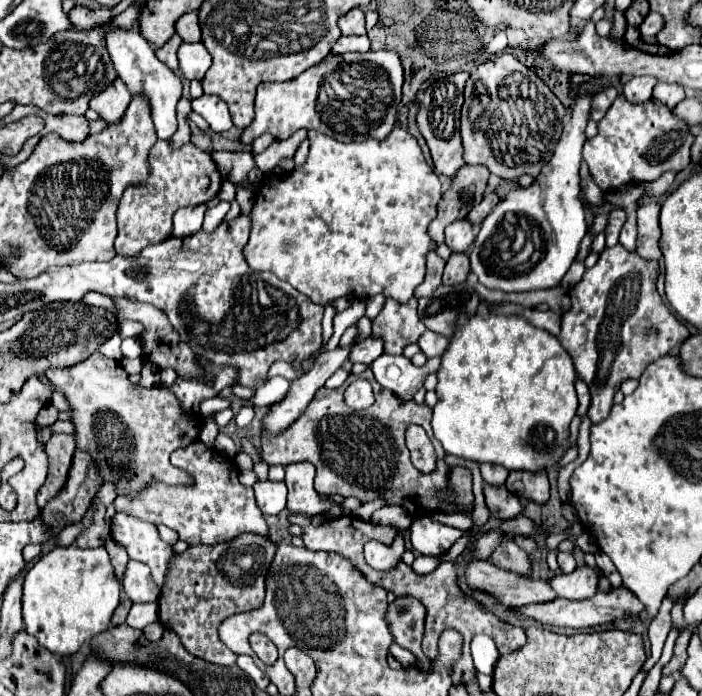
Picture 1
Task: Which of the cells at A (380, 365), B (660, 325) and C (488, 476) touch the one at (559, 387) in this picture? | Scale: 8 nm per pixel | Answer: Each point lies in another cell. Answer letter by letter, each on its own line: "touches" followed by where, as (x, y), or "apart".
A: touches (439, 364)
B: touches (569, 355)
C: touches (495, 463)

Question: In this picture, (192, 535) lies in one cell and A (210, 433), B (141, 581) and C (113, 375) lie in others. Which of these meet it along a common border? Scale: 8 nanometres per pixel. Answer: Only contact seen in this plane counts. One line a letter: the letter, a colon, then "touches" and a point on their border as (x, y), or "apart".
A: touches (205, 445)
B: apart
C: touches (173, 465)

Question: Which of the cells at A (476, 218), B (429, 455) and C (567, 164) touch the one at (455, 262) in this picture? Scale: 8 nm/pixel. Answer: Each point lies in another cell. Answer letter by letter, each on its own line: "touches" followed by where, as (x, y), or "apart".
A: apart
B: apart
C: touches (469, 263)

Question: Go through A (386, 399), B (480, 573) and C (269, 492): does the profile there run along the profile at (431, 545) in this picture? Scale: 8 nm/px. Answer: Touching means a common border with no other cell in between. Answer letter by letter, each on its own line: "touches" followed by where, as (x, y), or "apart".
A: touches (420, 517)
B: apart
C: apart

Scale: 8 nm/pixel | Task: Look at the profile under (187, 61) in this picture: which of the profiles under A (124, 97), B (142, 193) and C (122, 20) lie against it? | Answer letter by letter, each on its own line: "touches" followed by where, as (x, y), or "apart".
A: apart
B: apart
C: apart

